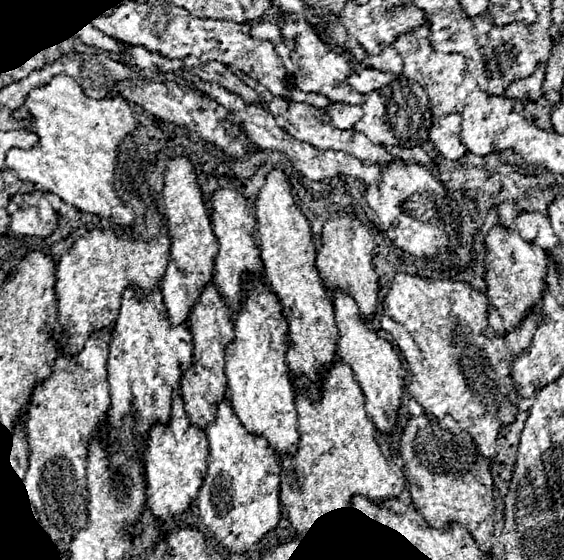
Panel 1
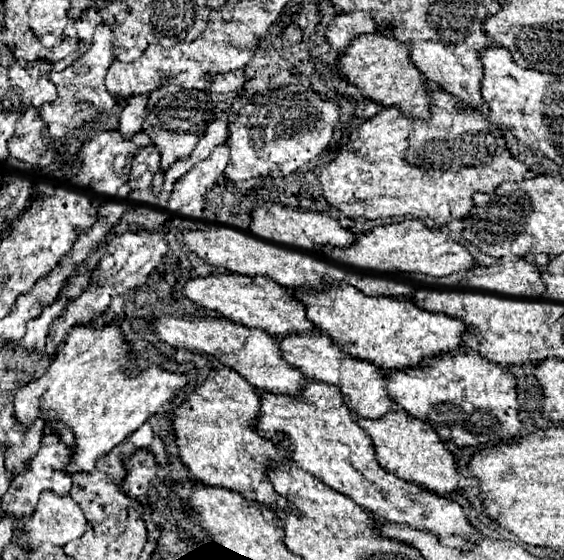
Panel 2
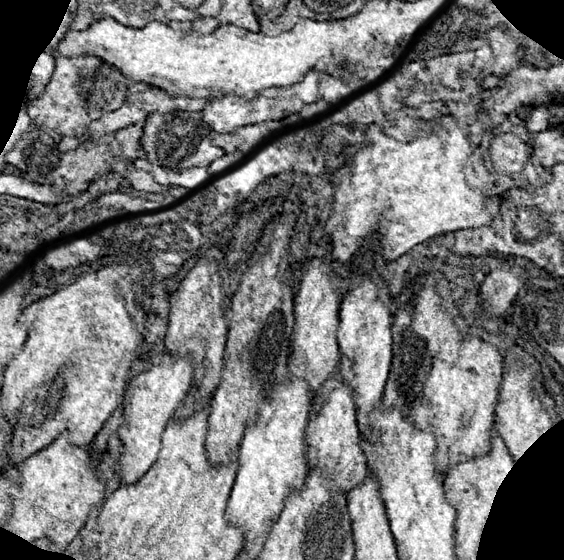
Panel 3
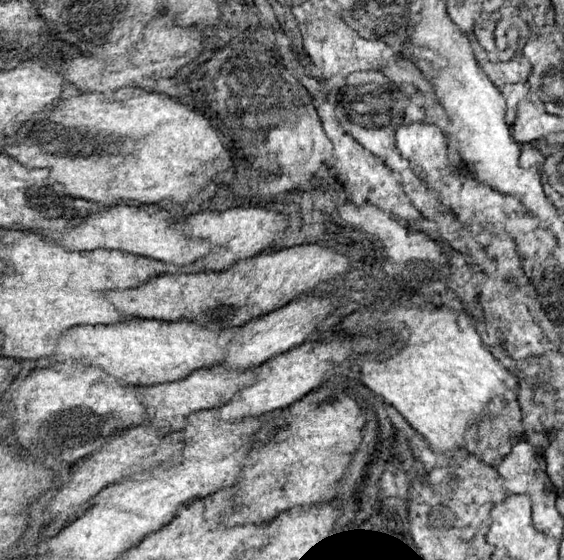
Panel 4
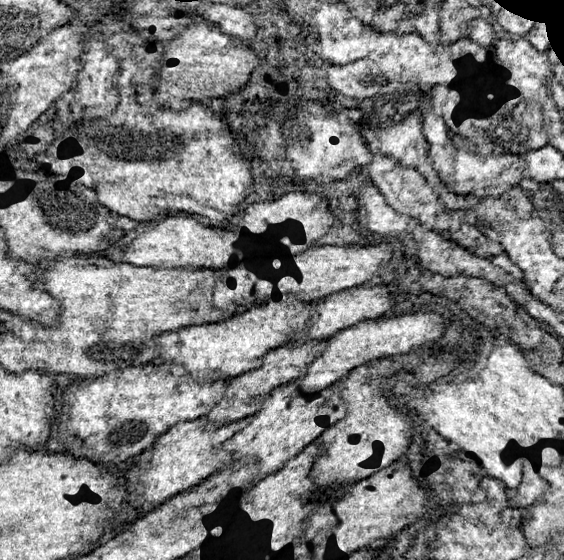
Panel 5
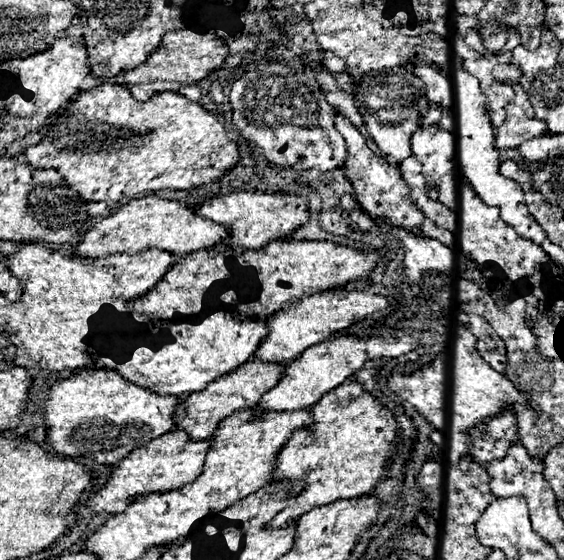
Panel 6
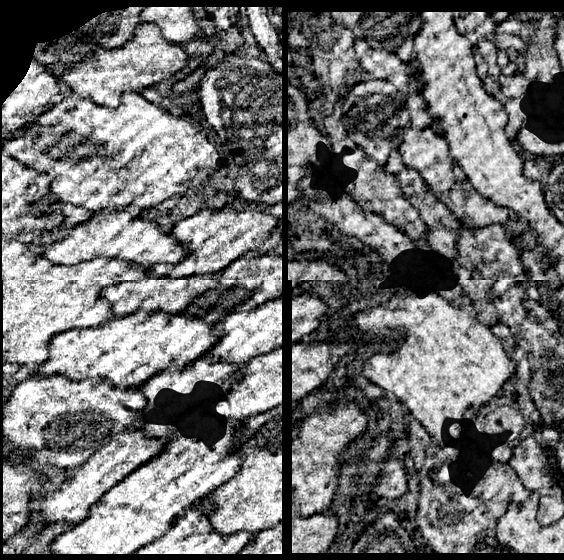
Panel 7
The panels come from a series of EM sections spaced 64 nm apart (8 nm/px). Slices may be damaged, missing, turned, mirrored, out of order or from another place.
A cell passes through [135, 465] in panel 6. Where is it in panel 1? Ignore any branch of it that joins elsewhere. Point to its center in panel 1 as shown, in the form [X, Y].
[175, 462]

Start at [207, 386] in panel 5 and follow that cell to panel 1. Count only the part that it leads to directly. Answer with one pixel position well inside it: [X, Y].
[239, 504]

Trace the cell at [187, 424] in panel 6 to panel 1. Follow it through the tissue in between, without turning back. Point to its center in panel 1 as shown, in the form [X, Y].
[209, 319]

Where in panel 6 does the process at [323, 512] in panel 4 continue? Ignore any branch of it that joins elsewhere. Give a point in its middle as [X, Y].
[324, 537]

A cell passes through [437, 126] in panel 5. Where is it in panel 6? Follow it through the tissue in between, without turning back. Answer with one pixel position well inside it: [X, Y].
[439, 90]

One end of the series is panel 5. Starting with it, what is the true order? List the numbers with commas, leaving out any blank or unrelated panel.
5, 1, 2, 6, 4, 7, 3

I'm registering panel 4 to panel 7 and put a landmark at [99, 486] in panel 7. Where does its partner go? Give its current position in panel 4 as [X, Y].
[87, 488]

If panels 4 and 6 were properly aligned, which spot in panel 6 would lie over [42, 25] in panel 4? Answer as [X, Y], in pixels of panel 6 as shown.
[65, 8]

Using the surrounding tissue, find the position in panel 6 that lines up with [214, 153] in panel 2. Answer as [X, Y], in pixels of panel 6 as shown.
[357, 142]

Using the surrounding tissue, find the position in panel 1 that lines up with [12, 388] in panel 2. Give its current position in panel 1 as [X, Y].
[68, 77]

